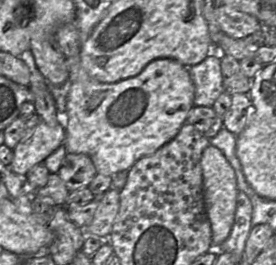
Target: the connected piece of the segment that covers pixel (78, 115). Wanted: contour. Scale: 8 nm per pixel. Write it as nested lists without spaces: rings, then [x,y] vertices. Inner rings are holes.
[[[74,23],[61,26],[55,33],[55,39],[69,72],[66,113],[62,118],[67,153],[85,154],[91,158],[97,173],[113,176],[129,170],[139,159],[153,154],[177,136],[186,123],[190,110],[195,106],[195,87],[189,68],[176,60],[160,58],[150,62],[135,77],[116,83],[101,83],[91,78],[81,64],[81,42]]]

